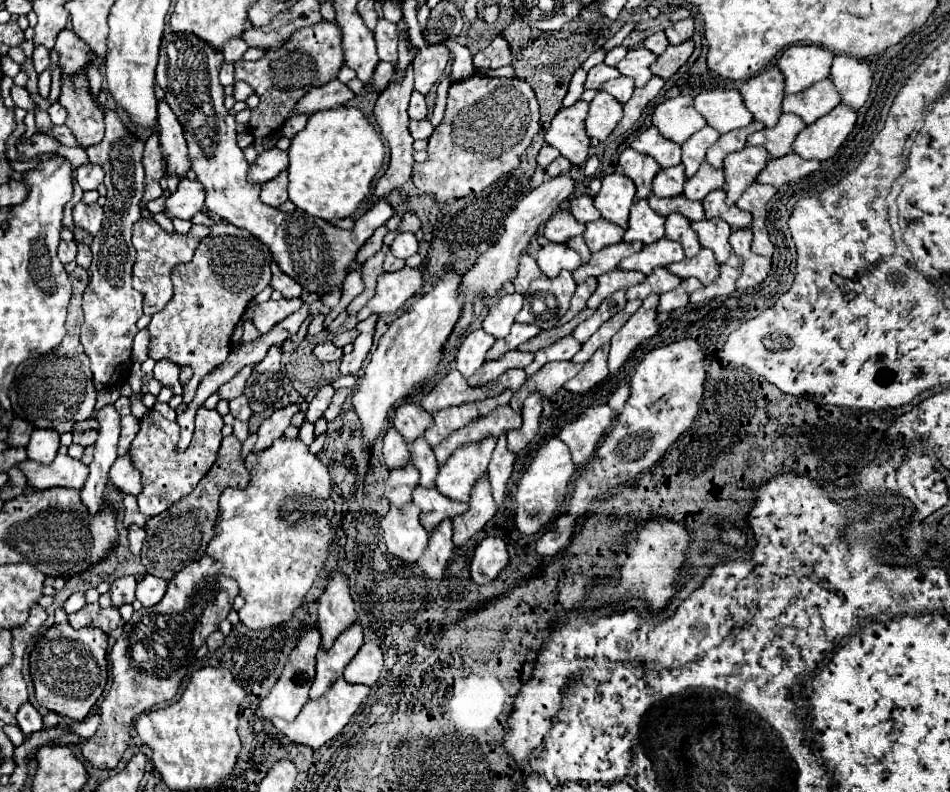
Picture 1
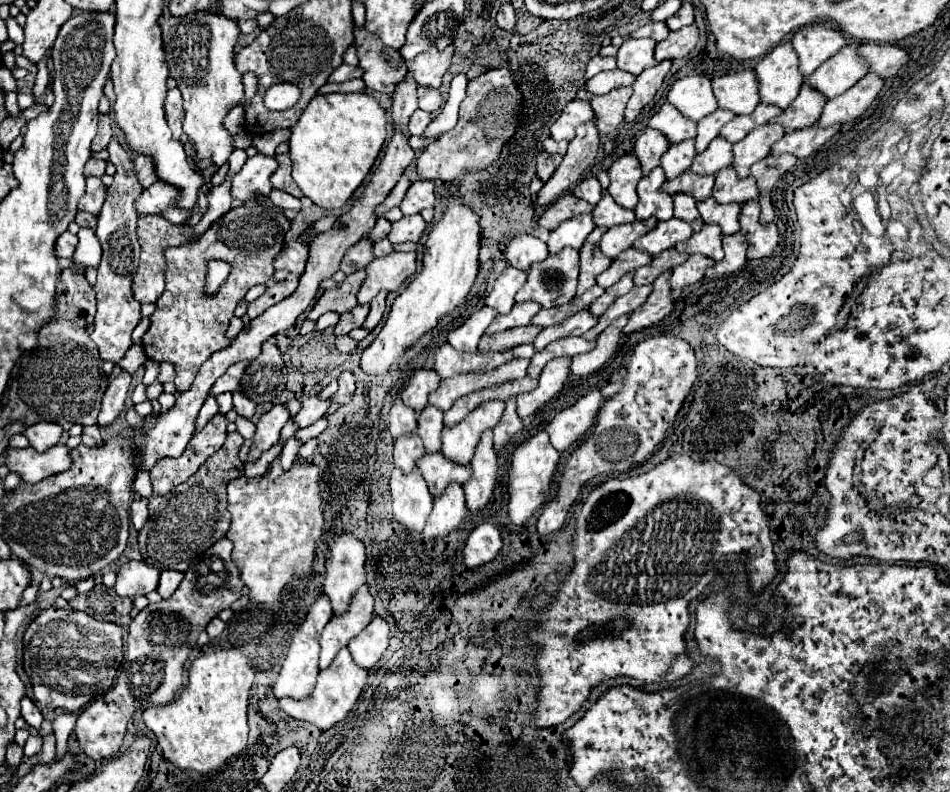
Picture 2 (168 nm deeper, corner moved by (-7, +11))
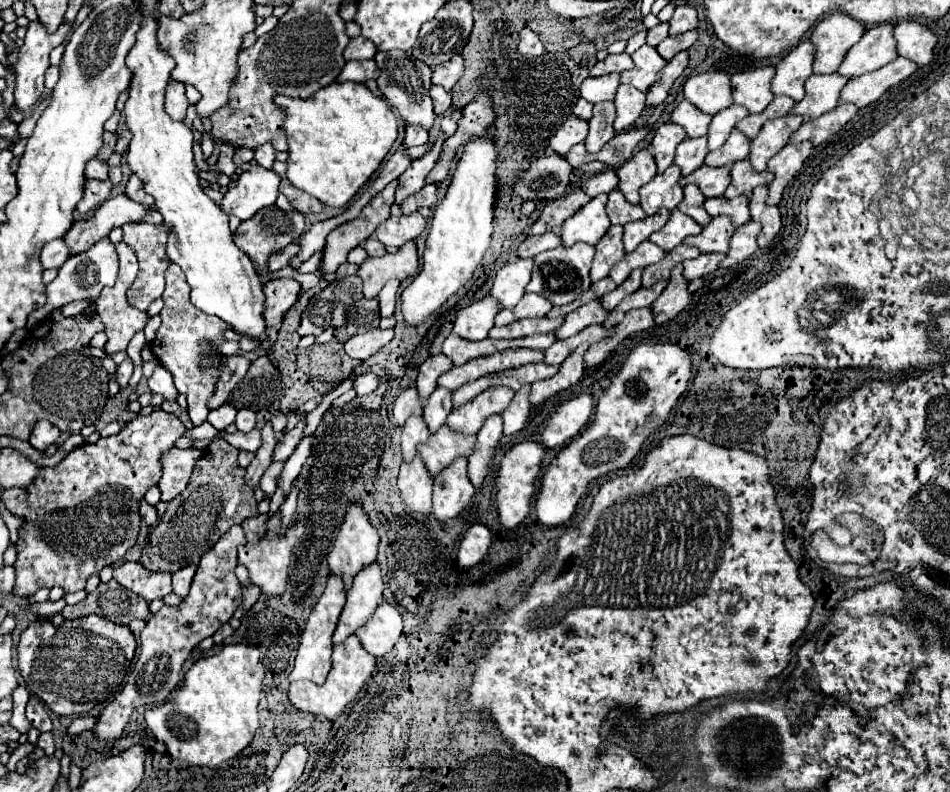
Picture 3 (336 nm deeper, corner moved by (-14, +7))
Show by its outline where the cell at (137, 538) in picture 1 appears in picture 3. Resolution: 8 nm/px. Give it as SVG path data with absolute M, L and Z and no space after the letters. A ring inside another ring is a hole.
M144 499L140 501L140 515L142 519L148 523L148 525L154 525L158 521L158 515L156 515L156 509L152 505L148 505Z

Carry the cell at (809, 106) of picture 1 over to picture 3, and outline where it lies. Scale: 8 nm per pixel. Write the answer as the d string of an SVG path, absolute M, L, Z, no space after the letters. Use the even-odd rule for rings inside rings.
M884 23L868 29L844 57L838 73L846 77L858 77L870 71L880 69L882 65L894 61L898 57L896 39L894 39L894 23Z

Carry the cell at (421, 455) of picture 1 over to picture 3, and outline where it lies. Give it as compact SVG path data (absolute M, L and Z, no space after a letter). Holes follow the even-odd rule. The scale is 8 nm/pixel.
M436 387L434 393L428 397L428 401L424 403L424 421L428 423L430 433L436 433L444 423L448 413L452 411L452 393L448 393L448 389Z

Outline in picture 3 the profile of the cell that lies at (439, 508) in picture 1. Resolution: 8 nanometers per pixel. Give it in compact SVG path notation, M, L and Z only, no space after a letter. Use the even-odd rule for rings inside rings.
M444 425L444 429L438 429L438 433L432 433L430 439L424 445L420 445L418 453L422 455L428 471L432 475L438 475L456 457L460 455L468 457L474 447L474 441L476 437L464 437L460 433L452 433L452 429Z

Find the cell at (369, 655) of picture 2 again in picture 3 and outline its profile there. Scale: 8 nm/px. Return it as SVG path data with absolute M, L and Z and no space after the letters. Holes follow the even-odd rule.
M382 601L372 613L370 621L366 621L364 627L356 629L356 635L370 655L382 657L394 647L394 643L402 635L402 615L394 605Z

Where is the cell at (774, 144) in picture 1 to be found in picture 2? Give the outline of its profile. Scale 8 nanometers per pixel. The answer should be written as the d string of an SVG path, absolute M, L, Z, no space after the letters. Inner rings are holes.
M803 85L797 99L777 117L773 117L773 121L769 123L779 123L785 127L787 133L797 131L797 129L805 129L817 123L821 111L825 105L825 97L821 93L817 93L813 87Z

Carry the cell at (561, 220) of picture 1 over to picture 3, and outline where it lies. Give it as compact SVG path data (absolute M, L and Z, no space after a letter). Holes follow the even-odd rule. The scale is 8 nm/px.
M578 187L574 189L570 195L562 197L562 199L554 199L554 201L548 201L548 205L542 209L538 221L530 227L528 235L542 235L546 231L558 231L560 225L572 217L578 209L582 209L586 203L590 201L590 197Z

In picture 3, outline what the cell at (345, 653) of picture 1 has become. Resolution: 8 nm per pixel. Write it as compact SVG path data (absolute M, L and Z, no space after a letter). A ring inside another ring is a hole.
M378 561L360 569L360 573L352 581L352 587L348 589L348 599L342 609L338 627L334 631L334 643L344 641L360 625L364 625L364 621L370 619L370 615L374 613L374 609L382 599L382 589L384 583L382 583Z

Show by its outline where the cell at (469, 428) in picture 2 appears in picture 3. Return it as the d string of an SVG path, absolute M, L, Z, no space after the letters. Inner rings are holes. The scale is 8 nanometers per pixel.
M492 387L486 389L484 393L476 395L476 399L454 407L452 413L448 415L446 425L458 433L464 435L476 435L482 427L482 423L494 415L494 413L502 413L510 401L514 397L514 391L508 387Z

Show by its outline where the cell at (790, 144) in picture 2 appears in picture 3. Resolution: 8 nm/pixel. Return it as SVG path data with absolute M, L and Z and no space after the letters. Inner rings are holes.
M848 103L848 105L838 105L836 109L832 109L830 113L818 117L818 119L810 119L804 121L798 131L792 135L790 143L800 143L800 141L812 141L812 145L820 145L824 143L830 135L838 133L854 115L858 113L858 107Z

